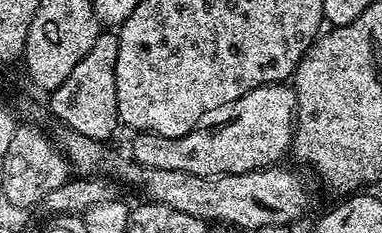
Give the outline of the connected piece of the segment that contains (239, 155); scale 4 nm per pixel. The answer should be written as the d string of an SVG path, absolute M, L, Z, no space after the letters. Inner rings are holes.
M286 82L266 83L241 97L233 104L231 119L216 127L200 126L181 137L161 137L148 131L136 134L131 143L130 158L143 167L153 169L181 169L181 173L194 175L236 175L261 171L264 167L274 167L284 154L288 154L291 138L295 136L295 89Z

